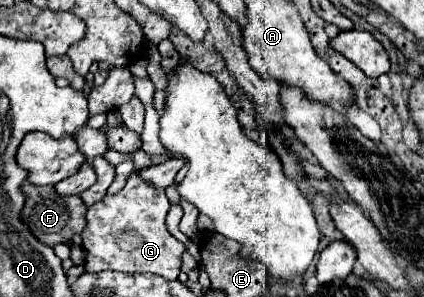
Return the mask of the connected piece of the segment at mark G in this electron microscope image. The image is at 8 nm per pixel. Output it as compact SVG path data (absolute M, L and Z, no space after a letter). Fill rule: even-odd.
M133 173L117 195L103 197L99 203L91 205L87 211L87 229L83 231L83 249L87 253L85 271L99 273L105 269L113 269L113 271L123 271L123 273L153 273L165 279L177 279L177 275L181 273L181 255L185 251L185 245L177 241L165 227L165 215L169 207L171 203L163 189L159 191L151 187L139 177L139 173ZM123 231L129 231L129 251L121 245L121 239L119 239Z

